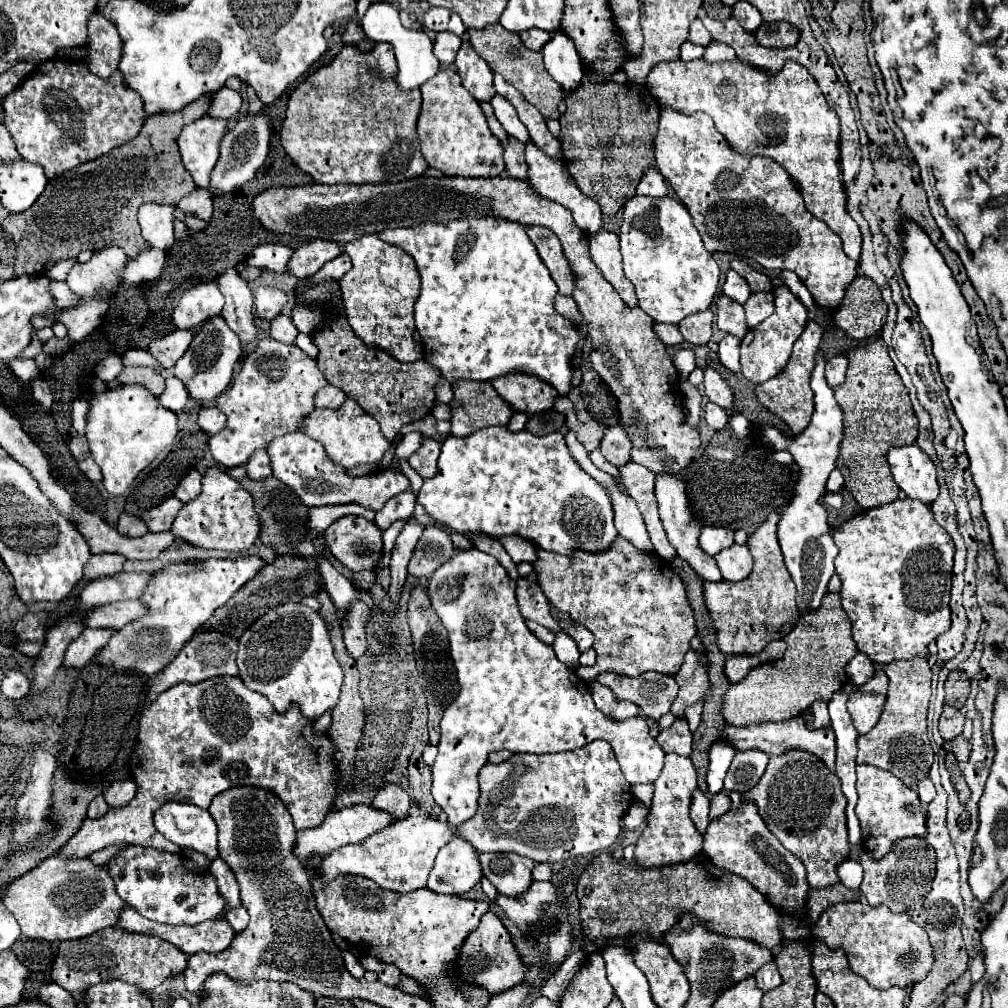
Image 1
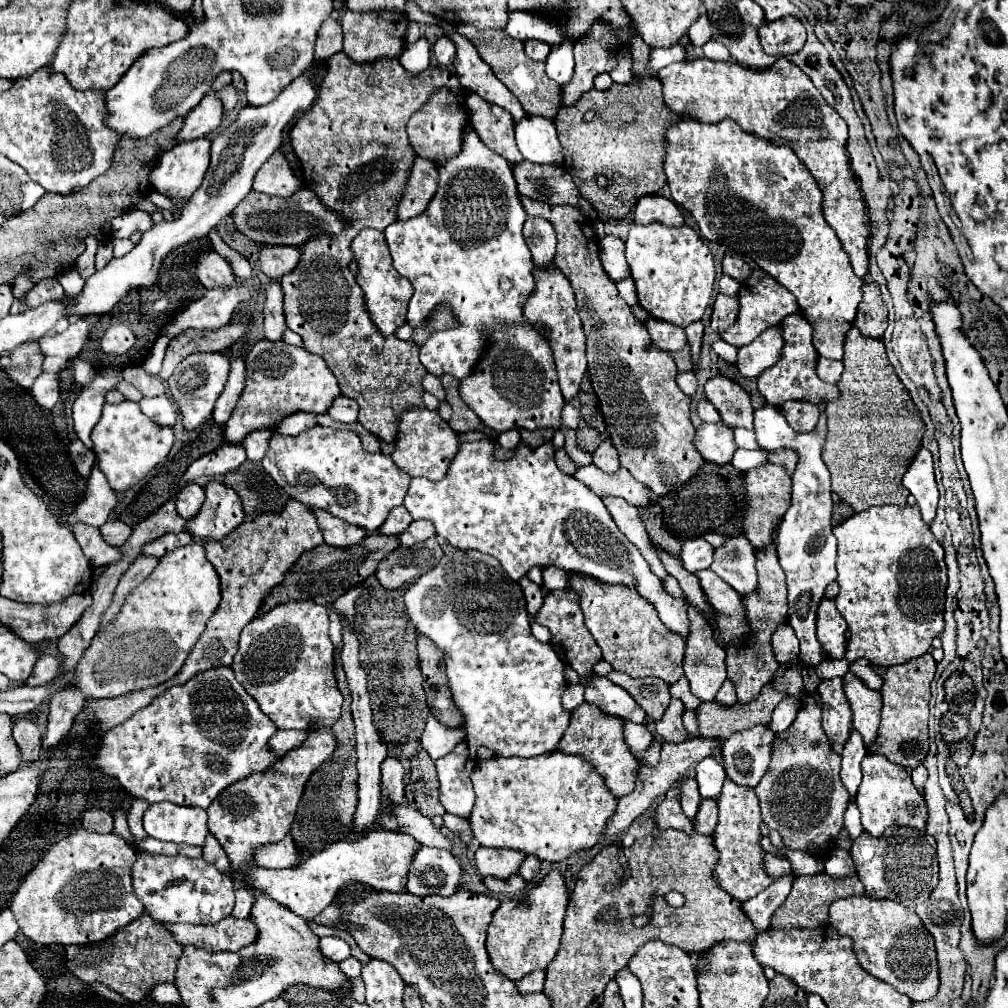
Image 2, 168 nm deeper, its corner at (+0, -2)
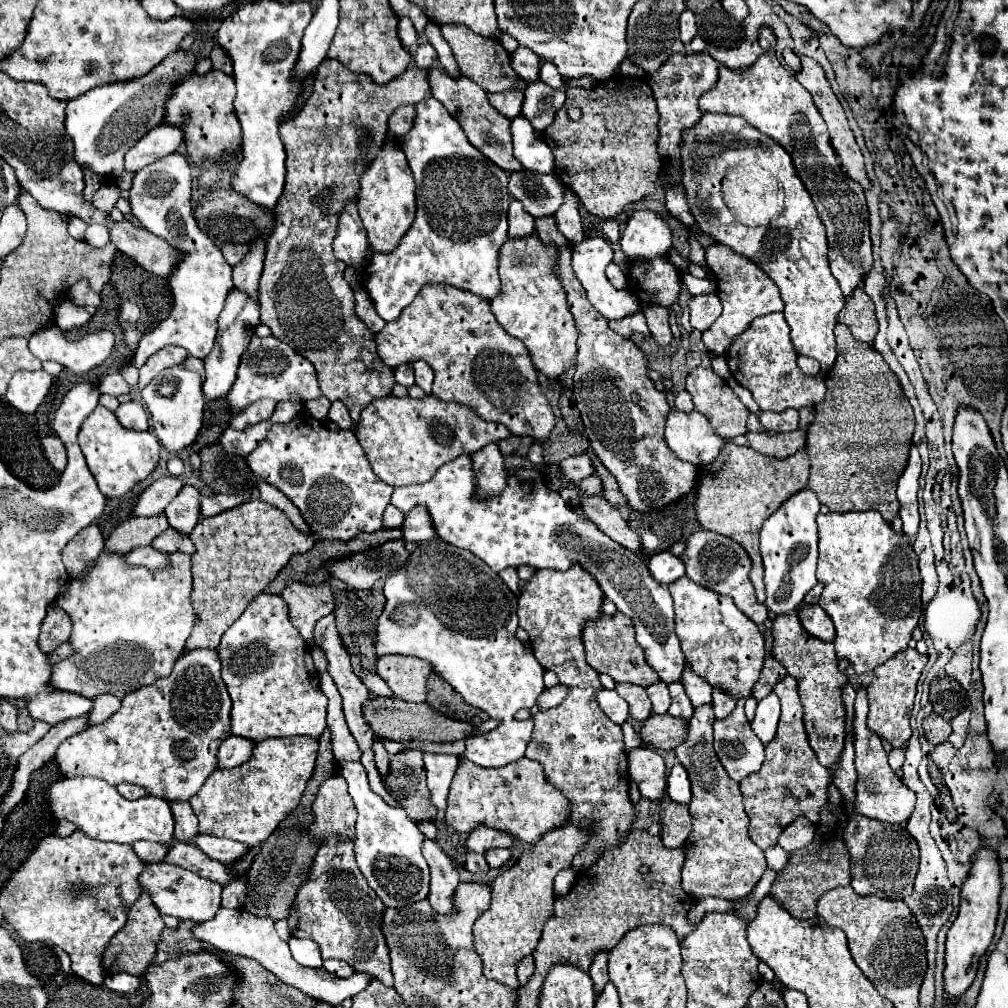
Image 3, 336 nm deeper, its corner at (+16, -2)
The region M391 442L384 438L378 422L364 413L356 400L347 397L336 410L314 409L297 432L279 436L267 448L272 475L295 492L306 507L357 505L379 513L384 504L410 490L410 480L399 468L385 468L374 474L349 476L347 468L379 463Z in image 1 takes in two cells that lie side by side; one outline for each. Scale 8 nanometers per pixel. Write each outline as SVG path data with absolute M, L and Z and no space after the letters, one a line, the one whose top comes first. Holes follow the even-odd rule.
M347 397L342 407L336 410L314 409L303 420L299 429L313 440L320 442L332 461L348 469L374 462L380 464L385 452L391 446L391 442L384 438L378 422L369 414L364 413L356 400L351 397Z
M300 429L272 440L267 454L270 457L272 475L291 488L297 498L309 508L346 504L379 513L390 498L411 488L410 480L398 470L399 468L384 467L384 470L378 470L374 474L349 476L346 474L347 468L332 461L320 442L302 433Z

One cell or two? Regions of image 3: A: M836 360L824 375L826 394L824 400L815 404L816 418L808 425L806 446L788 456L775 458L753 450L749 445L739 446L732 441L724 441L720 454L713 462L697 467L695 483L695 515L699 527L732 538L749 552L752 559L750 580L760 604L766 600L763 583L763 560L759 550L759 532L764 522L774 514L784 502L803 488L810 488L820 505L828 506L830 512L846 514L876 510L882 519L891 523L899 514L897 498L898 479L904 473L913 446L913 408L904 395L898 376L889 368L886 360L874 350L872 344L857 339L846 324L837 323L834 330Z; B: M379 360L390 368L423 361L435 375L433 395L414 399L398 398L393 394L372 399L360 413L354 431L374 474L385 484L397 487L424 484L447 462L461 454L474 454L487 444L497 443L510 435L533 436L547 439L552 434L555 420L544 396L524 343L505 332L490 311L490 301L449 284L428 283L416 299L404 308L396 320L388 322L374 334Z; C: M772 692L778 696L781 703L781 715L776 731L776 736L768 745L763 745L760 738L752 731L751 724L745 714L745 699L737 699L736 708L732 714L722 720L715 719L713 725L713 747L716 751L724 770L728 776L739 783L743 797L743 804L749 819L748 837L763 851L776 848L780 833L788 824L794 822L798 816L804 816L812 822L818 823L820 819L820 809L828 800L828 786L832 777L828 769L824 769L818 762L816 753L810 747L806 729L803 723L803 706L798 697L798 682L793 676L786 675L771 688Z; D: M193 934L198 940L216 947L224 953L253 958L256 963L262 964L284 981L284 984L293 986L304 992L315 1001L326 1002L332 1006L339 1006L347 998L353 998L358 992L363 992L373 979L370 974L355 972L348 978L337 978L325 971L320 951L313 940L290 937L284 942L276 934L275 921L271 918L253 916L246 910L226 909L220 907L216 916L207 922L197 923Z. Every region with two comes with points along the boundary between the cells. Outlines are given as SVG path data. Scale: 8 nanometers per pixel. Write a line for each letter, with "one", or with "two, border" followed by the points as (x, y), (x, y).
A: two, border (805, 447), (809, 463), (807, 486)
B: two, border (433, 395), (445, 401), (465, 403), (484, 419), (500, 422), (511, 434)
C: two, border (765, 745), (764, 759), (759, 768), (739, 783)
D: two, border (287, 943), (291, 955), (299, 963), (309, 967), (322, 967)

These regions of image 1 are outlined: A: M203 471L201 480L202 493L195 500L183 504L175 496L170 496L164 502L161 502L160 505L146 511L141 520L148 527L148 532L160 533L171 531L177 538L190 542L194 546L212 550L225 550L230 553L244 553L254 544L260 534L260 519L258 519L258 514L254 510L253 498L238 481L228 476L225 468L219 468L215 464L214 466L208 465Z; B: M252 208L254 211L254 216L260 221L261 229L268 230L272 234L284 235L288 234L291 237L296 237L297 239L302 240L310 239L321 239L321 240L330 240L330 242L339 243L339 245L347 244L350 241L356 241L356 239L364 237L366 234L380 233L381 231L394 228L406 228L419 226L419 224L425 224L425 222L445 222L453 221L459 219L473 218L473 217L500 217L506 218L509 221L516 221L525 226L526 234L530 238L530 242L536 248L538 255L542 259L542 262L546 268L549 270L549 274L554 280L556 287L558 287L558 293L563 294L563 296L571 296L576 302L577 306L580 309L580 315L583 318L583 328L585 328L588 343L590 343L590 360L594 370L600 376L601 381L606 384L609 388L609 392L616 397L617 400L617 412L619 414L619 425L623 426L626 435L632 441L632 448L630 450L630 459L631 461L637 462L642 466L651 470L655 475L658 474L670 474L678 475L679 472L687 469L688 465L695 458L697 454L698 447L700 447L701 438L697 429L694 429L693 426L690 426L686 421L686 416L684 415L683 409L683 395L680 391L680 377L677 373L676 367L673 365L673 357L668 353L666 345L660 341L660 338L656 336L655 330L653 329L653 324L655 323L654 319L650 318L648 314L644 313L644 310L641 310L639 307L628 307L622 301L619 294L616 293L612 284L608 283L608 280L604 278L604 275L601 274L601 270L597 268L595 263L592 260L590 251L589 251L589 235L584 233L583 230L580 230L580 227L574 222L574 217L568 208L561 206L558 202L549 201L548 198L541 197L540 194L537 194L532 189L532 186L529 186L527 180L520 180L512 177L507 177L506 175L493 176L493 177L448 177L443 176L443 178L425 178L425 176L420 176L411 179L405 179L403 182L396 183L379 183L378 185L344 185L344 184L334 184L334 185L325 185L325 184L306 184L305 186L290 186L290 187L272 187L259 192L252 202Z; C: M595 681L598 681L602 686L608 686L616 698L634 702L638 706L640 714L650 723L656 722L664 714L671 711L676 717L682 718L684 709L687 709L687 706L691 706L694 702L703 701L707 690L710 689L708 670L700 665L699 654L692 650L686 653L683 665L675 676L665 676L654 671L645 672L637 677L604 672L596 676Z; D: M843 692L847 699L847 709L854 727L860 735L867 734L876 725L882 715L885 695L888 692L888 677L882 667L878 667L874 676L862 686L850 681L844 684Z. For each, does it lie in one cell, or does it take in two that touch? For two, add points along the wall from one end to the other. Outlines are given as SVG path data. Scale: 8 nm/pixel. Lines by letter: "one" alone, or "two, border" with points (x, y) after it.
A: two, border (183, 504), (171, 523), (171, 530)
B: two, border (525, 226), (544, 225), (557, 237), (573, 276), (572, 294)
C: two, border (673, 676), (678, 689), (671, 701), (671, 710)
D: two, border (856, 686), (860, 692), (877, 692), (884, 695)

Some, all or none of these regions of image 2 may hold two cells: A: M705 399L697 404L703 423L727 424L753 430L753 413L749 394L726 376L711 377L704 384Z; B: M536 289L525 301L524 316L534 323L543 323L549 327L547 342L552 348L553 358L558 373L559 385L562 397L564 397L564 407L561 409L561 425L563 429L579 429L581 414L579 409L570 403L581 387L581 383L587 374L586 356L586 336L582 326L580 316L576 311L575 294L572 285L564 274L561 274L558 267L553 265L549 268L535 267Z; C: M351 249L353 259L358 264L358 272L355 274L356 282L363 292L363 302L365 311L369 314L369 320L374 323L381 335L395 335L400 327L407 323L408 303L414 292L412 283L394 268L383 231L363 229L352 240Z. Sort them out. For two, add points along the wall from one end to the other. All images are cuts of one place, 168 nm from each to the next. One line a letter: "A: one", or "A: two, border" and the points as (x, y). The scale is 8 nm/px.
A: two, border (705, 399), (715, 408), (723, 422)
B: one
C: one

